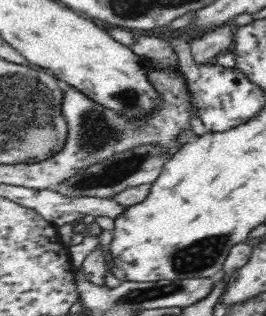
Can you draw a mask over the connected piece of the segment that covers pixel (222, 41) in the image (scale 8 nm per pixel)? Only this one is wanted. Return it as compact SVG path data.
M232 25L218 26L214 29L188 42L188 47L196 64L206 64L208 60L217 58L222 50L230 51L235 33Z

